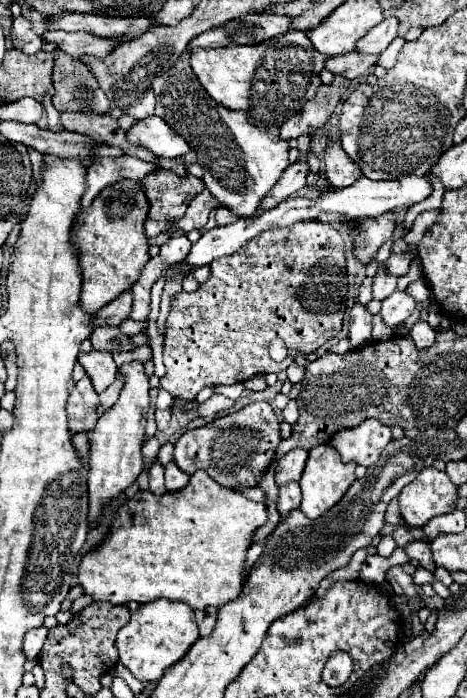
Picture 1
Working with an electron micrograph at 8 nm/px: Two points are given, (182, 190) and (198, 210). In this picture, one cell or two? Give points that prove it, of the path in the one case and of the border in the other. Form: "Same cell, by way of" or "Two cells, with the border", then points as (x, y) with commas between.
Two cells, with the border (171, 231), (171, 223), (179, 220), (185, 214), (191, 201), (206, 188)

